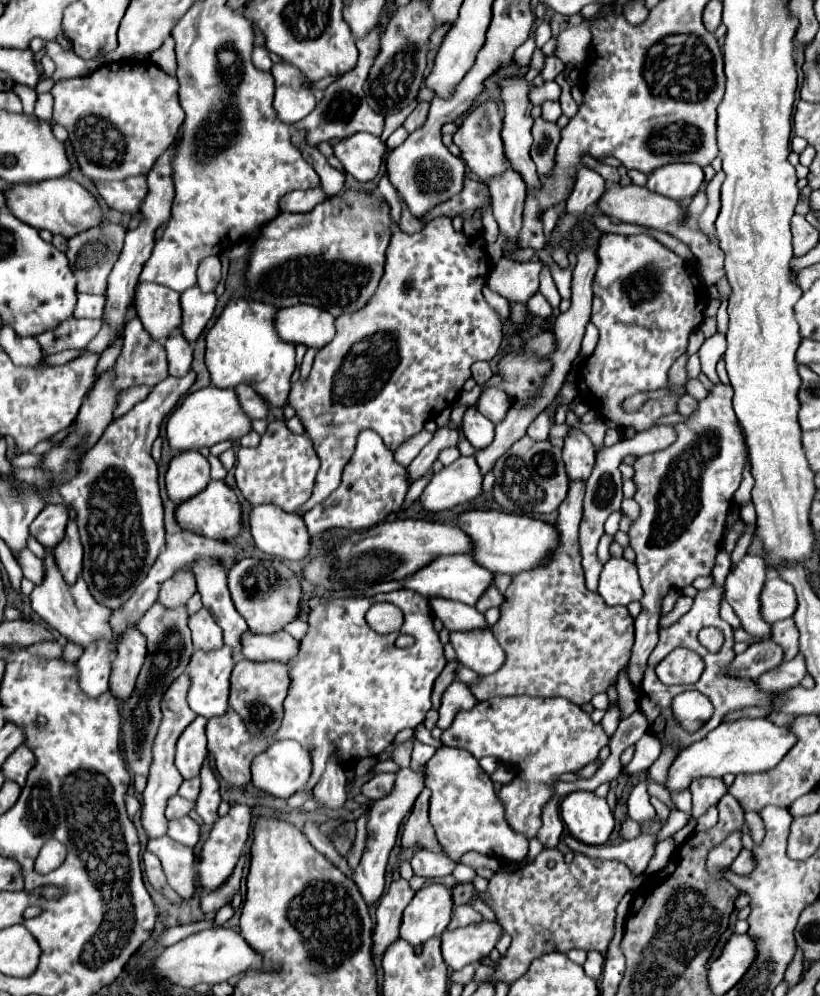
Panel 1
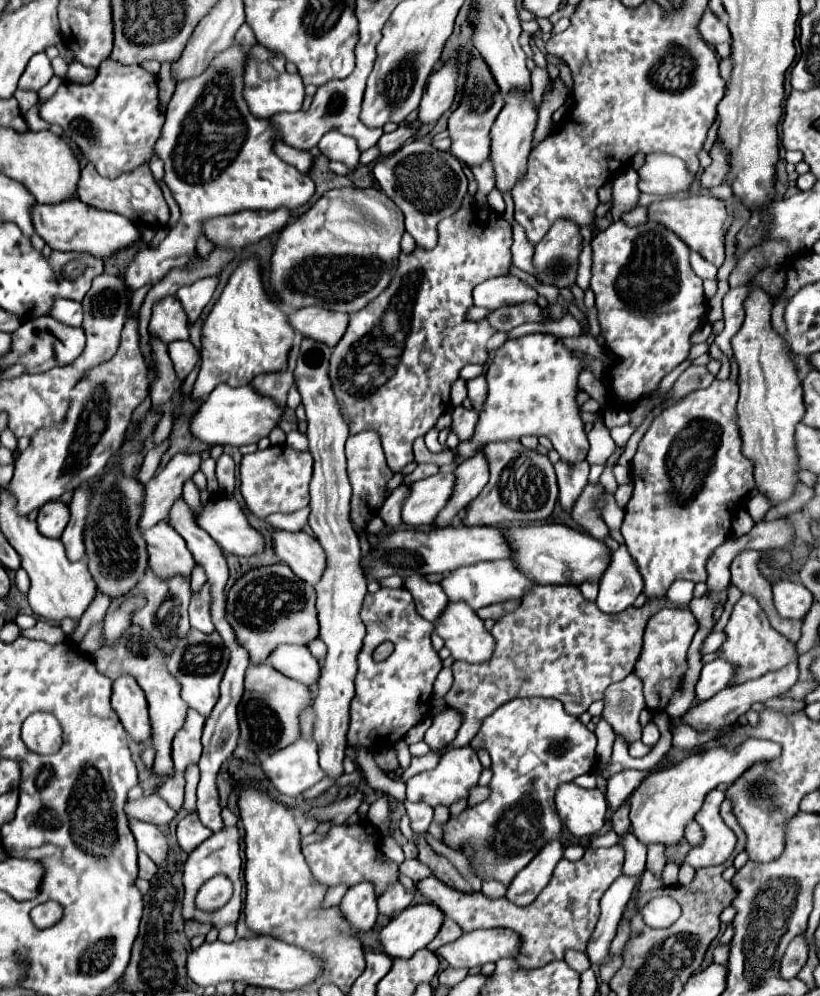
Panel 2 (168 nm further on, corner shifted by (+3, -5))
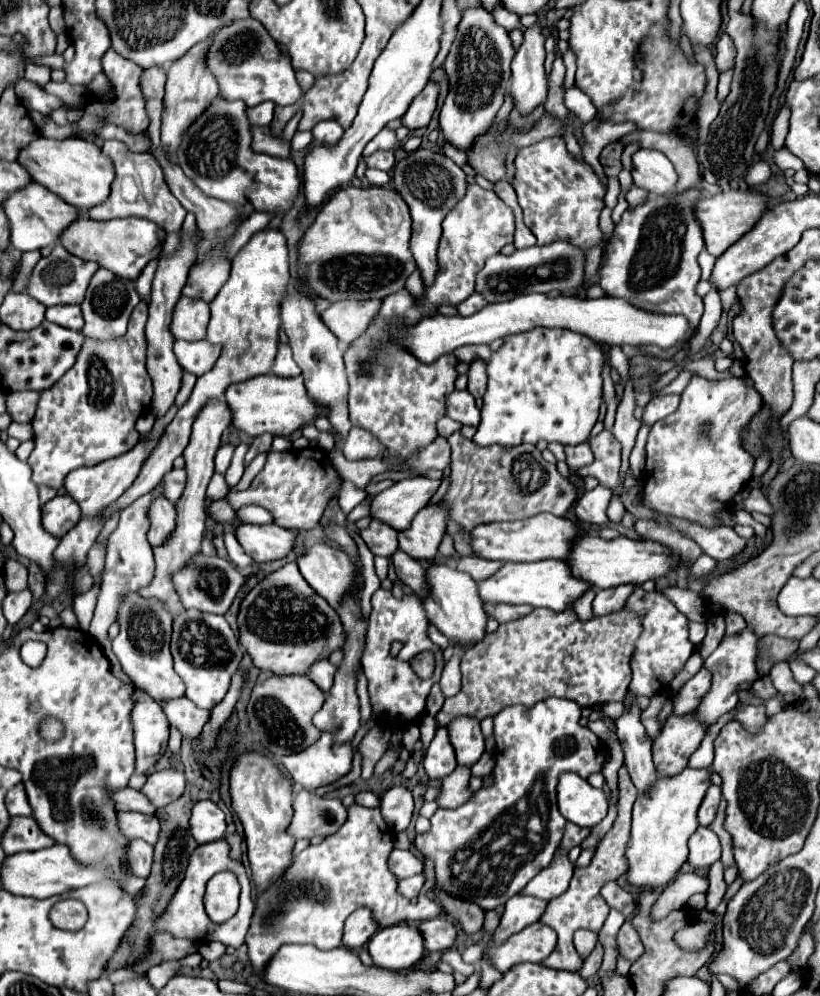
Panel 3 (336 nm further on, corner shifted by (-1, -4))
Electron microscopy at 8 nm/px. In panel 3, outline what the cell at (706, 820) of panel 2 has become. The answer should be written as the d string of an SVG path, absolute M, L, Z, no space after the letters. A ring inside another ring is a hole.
M711 785L707 789L707 795L703 797L701 807L699 807L699 825L709 825L715 819L719 801L721 801L721 787Z

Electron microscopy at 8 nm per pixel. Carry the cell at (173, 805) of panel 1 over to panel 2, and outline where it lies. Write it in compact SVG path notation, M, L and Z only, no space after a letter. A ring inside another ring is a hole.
M157 794L143 796L135 802L127 802L125 812L127 812L127 816L133 816L137 820L145 820L155 826L169 824L177 816L177 812L173 808L169 808L169 804L163 798L159 798Z

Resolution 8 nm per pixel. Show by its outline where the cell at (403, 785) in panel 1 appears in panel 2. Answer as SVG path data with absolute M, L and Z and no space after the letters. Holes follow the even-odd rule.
M361 882L347 890L347 894L341 900L341 912L353 924L353 930L367 932L373 928L377 920L377 892L373 884Z

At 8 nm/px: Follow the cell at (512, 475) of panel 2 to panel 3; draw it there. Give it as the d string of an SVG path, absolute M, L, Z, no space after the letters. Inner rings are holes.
M459 431L449 435L449 445L453 451L451 485L441 501L447 505L447 519L461 525L461 531L453 535L455 549L461 557L473 557L471 531L481 523L519 521L539 513L561 517L577 501L577 487L561 477L557 467L547 463L535 445L477 447Z

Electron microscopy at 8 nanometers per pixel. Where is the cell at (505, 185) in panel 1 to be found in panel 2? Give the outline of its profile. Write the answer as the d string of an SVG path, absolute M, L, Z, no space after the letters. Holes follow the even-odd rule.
M513 92L511 96L505 98L505 106L491 128L491 162L493 162L493 172L495 172L495 188L501 194L511 192L517 180L525 174L525 162L531 152L535 122L537 122L537 108L531 98L519 92Z

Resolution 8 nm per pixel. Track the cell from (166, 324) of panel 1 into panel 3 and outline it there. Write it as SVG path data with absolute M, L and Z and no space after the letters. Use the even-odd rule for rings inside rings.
M181 297L175 307L171 333L175 335L175 339L201 341L207 335L207 315L209 307L205 301Z

